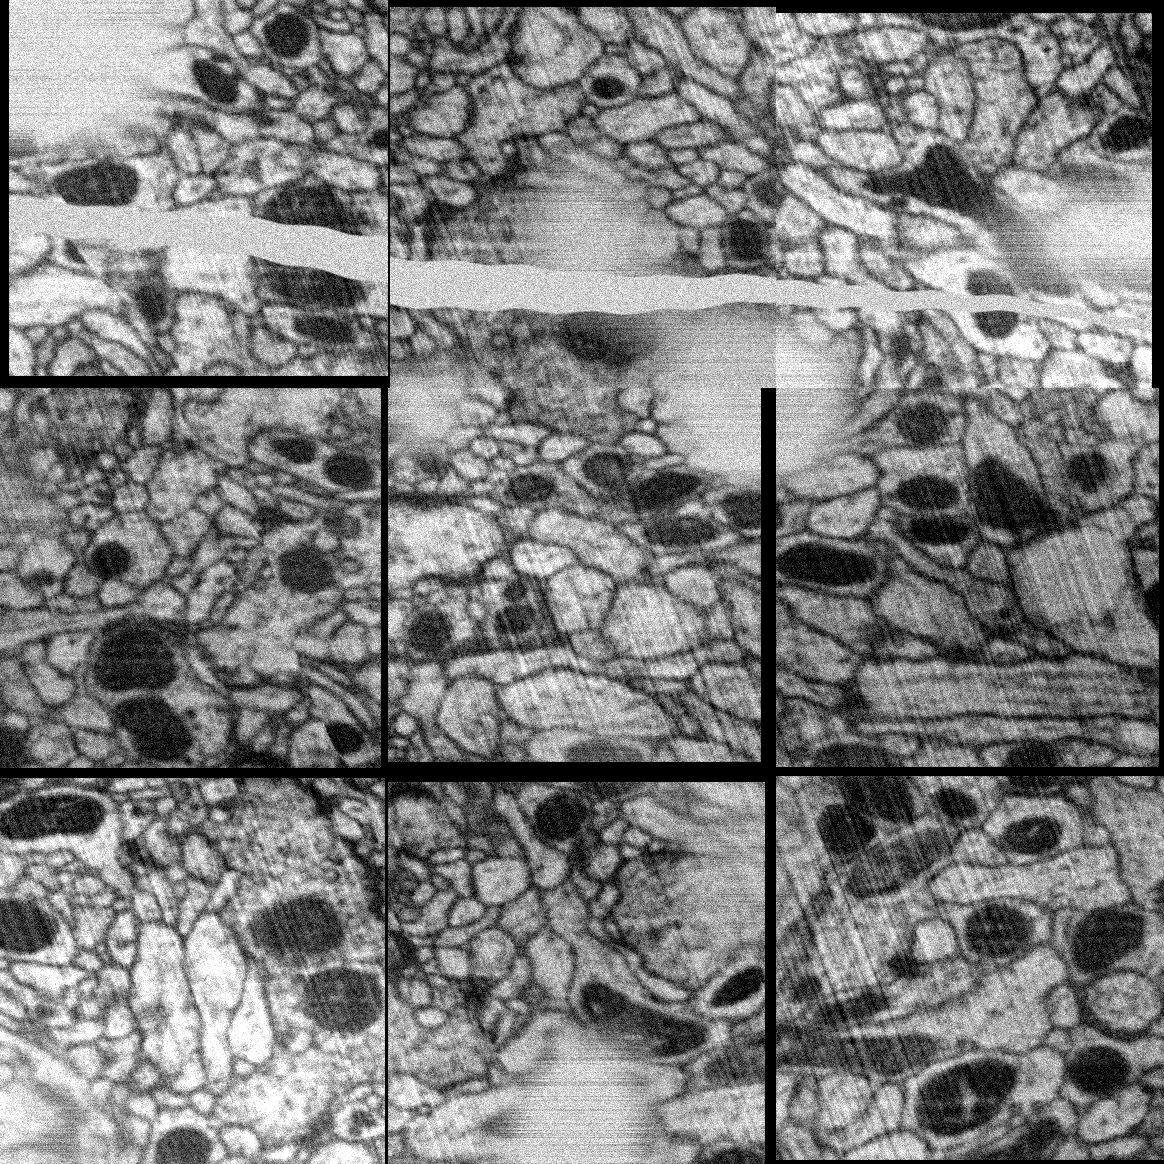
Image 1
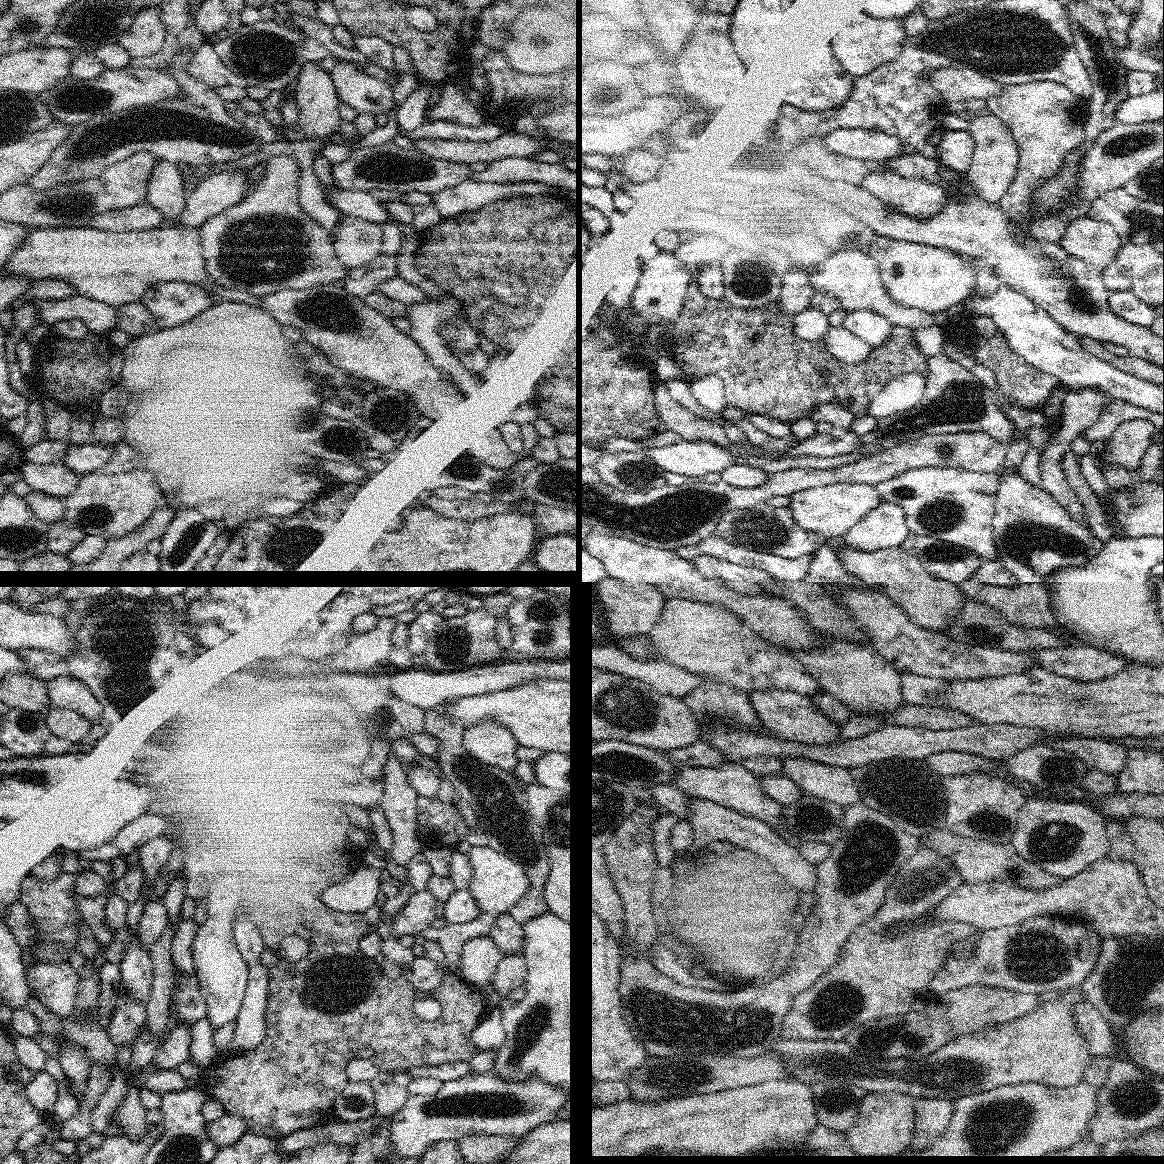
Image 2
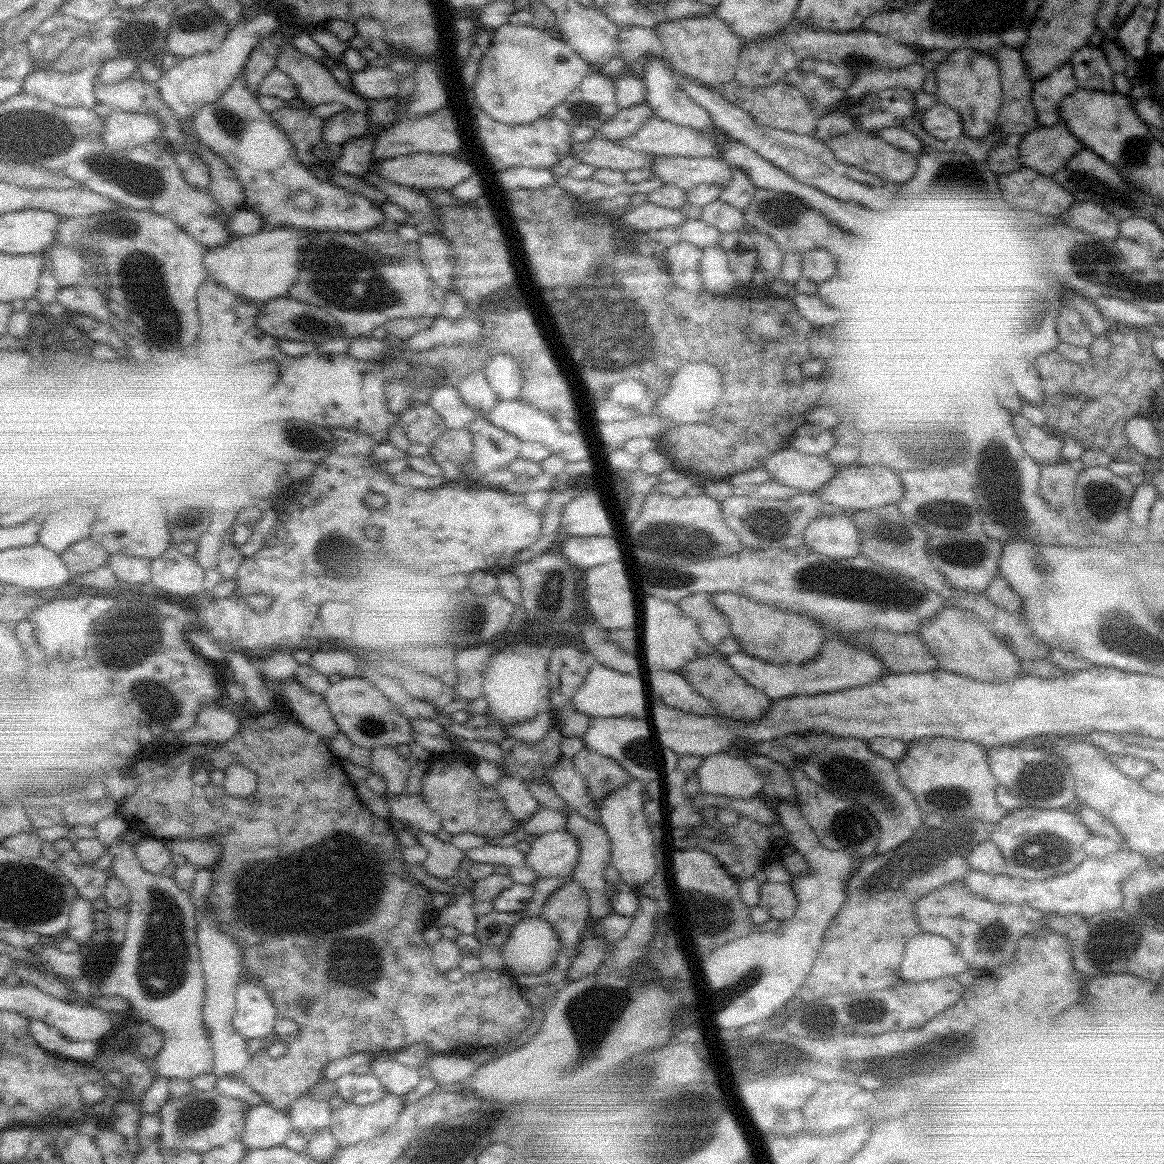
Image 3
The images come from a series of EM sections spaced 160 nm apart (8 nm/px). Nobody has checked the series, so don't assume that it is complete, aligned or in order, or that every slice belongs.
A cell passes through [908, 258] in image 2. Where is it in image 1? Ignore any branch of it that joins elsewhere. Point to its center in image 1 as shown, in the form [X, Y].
[921, 232]

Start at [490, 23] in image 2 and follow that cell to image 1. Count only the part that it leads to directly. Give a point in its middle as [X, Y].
[448, 57]

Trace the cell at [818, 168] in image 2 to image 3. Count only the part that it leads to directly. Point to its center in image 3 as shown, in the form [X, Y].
[778, 106]

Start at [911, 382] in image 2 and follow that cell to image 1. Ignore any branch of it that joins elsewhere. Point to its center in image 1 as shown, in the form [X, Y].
[873, 357]

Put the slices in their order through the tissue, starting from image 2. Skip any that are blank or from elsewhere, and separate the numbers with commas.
2, 1, 3

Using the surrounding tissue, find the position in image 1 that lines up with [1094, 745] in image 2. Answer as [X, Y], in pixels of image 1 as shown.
[1063, 736]

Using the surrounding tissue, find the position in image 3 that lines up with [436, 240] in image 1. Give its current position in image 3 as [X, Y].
[465, 262]

